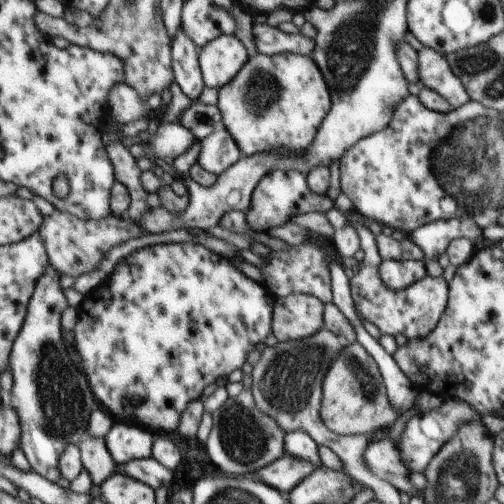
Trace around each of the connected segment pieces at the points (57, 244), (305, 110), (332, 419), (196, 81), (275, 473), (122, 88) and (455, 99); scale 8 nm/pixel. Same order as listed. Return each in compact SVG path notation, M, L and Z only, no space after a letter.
M56 209L44 217L38 234L47 247L51 265L61 273L78 278L96 269L111 248L130 238L142 236L143 233L141 228L127 217L120 218L110 214L101 219L82 220L71 212Z
M256 53L230 83L219 89L217 107L223 118L222 127L236 141L242 155L278 148L304 151L330 110L331 96L311 56Z
M358 342L346 344L332 362L322 385L320 420L339 435L364 434L374 430L392 428L398 422L398 408L388 398L386 387L376 361Z
M178 27L172 43L175 82L192 101L198 99L206 87L199 63L199 50L190 35Z
M284 455L267 467L262 467L254 476L264 484L287 494L314 469L315 466L309 461Z
M125 82L115 84L111 88L107 103L112 118L123 125L152 115L147 108L147 103Z
M424 46L417 53L420 81L425 87L443 96L454 110L470 100L463 82L452 72L443 55Z

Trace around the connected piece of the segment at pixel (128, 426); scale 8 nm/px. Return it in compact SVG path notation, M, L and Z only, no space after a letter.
M117 421L104 437L107 448L115 463L126 465L136 458L150 458L152 454L152 434L136 422Z

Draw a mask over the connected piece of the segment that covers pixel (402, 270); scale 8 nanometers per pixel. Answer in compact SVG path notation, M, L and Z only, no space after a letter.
M382 261L379 273L384 284L392 290L408 288L423 279L426 274L424 261Z

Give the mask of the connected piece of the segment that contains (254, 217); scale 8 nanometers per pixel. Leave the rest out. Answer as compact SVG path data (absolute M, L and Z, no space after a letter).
M275 170L268 172L253 190L251 203L245 210L248 226L256 233L264 233L274 227L281 227L290 222L297 214L306 212L326 213L334 207L333 201L327 195L314 194L308 186L306 177L298 171Z

